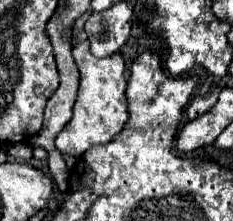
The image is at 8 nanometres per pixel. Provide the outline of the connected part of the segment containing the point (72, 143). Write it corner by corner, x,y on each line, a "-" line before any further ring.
80,41
74,45
72,49
74,61
80,69
80,89
78,89
78,97
72,109
72,119
68,121
68,125
58,133
56,137
56,147
62,155
72,155
72,157
82,157
82,153
92,147
92,145
102,145
112,141
114,135
118,135
118,131
124,127
126,119
128,119
128,111
126,111
126,75
124,75
124,59
120,53
98,59
90,53
88,49
88,41

